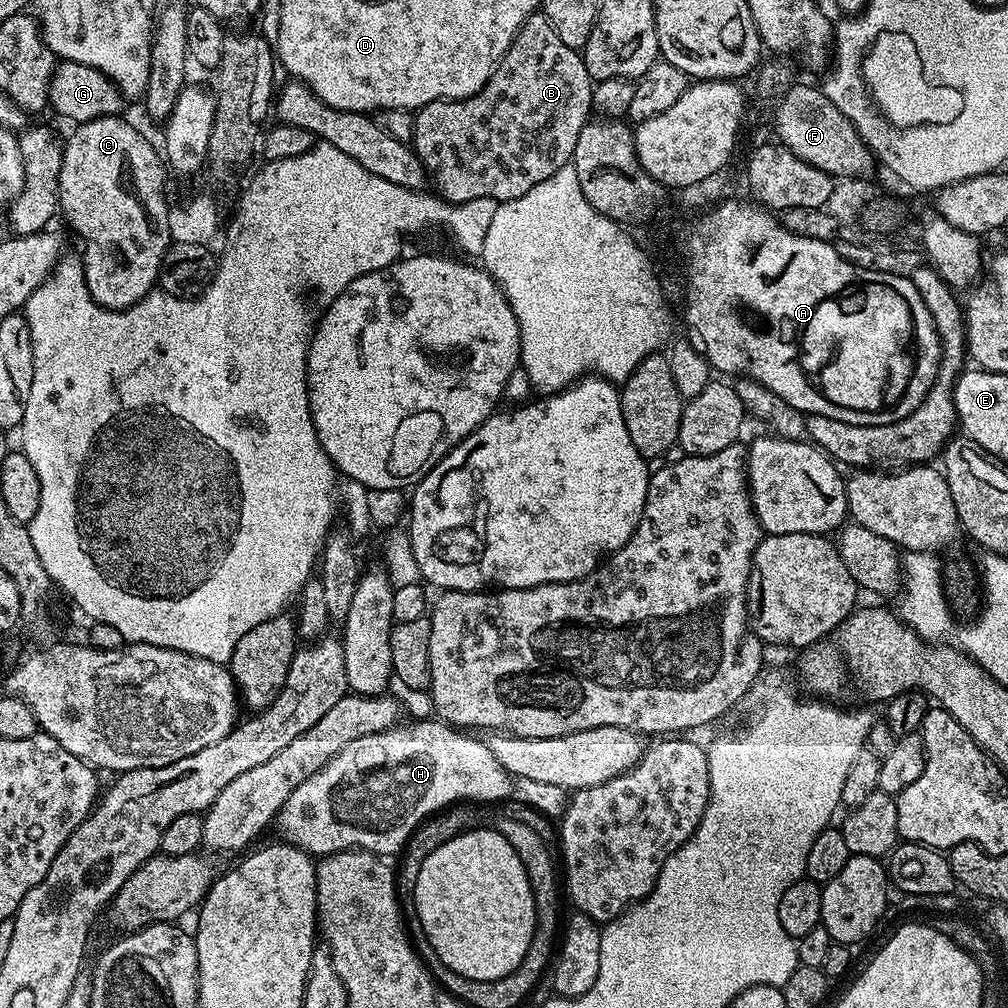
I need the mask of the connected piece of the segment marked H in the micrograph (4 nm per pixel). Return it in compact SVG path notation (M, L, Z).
M439 718L431 719L416 720L413 724L397 723L395 728L384 732L354 738L350 746L338 750L322 770L306 778L306 782L286 798L278 817L280 832L284 835L281 837L316 858L349 850L388 858L391 852L399 853L413 832L433 814L443 813L461 802L507 801L514 792L513 777L500 765L498 758L490 754L487 743L475 740L472 737L475 735L455 730Z

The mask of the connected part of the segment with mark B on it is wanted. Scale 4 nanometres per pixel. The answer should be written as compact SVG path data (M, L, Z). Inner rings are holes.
M533 14L526 18L526 22L518 30L510 50L506 50L506 54L500 60L500 65L490 74L486 86L477 88L475 92L465 96L462 100L435 100L419 108L415 113L416 121L410 147L422 162L427 179L431 183L432 180L436 183L435 191L440 199L447 200L449 204L470 202L474 198L494 198L498 202L522 198L522 194L534 190L534 186L538 186L538 182L546 182L546 178L550 178L550 174L554 174L559 168L570 163L574 154L574 145L578 143L578 134L582 134L582 126L589 123L590 117L593 115L591 112L594 112L593 91L594 81L592 75L586 70L583 55L577 49L566 46L566 42L562 42L562 38L558 38L558 34L554 34L554 26L550 26L550 22L544 15Z

